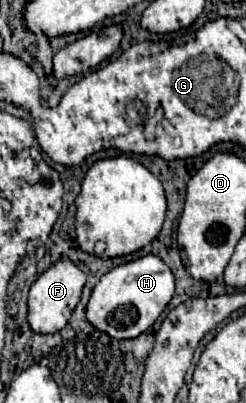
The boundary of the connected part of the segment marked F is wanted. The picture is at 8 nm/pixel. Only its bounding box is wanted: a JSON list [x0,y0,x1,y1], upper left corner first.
[27,259,87,333]

